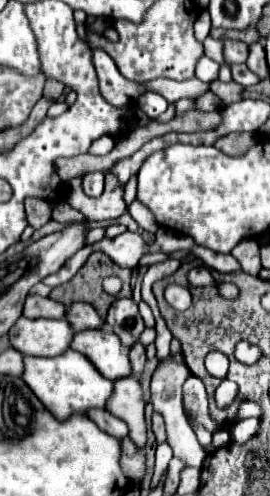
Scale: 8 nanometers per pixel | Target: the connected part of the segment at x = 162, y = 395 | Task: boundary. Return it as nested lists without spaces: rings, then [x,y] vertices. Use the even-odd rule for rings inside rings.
[[[167,361],[161,363],[161,365],[159,364],[152,376],[150,384],[151,402],[154,411],[160,413],[164,418],[164,422],[166,422],[166,438],[168,438],[166,442],[172,446],[174,456],[178,460],[182,460],[186,466],[202,468],[204,458],[206,458],[206,452],[200,446],[194,430],[188,426],[182,400],[182,387],[189,375],[190,371],[184,363]],[[166,368],[168,368],[167,371]]]

